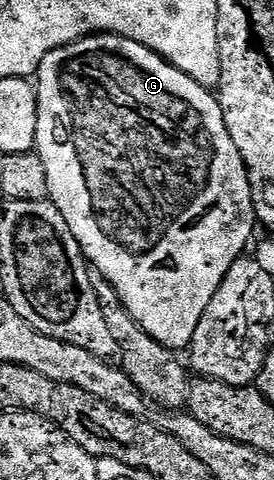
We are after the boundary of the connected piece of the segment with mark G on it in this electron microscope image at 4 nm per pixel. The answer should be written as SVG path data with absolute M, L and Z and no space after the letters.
M97 33L50 51L46 59L42 59L36 85L36 102L38 131L35 152L46 167L48 197L58 207L58 211L62 211L62 219L66 219L74 239L78 239L80 250L84 252L91 268L102 271L102 275L119 295L126 311L130 311L130 315L140 324L142 331L146 331L146 335L158 339L158 343L173 351L187 350L226 271L230 271L234 262L240 260L247 250L244 248L247 247L252 232L258 229L248 172L238 147L234 147L234 139L230 139L230 131L226 131L217 94L211 89L203 89L197 81L190 79L190 75L178 71L178 67L150 51L150 47L142 47L142 43L134 43L134 39L126 39L113 33Z

